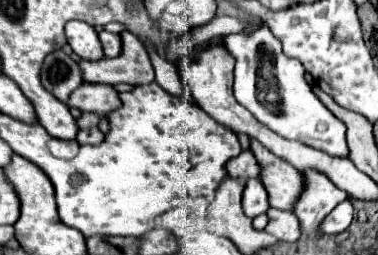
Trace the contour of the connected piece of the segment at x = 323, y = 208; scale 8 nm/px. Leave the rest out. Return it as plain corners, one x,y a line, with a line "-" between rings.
304,171
306,175
306,189
296,201
294,213
300,219
302,233
310,239
318,237
318,225
322,225
322,219
340,203
346,199
346,193
342,193
334,183
318,173
318,171

